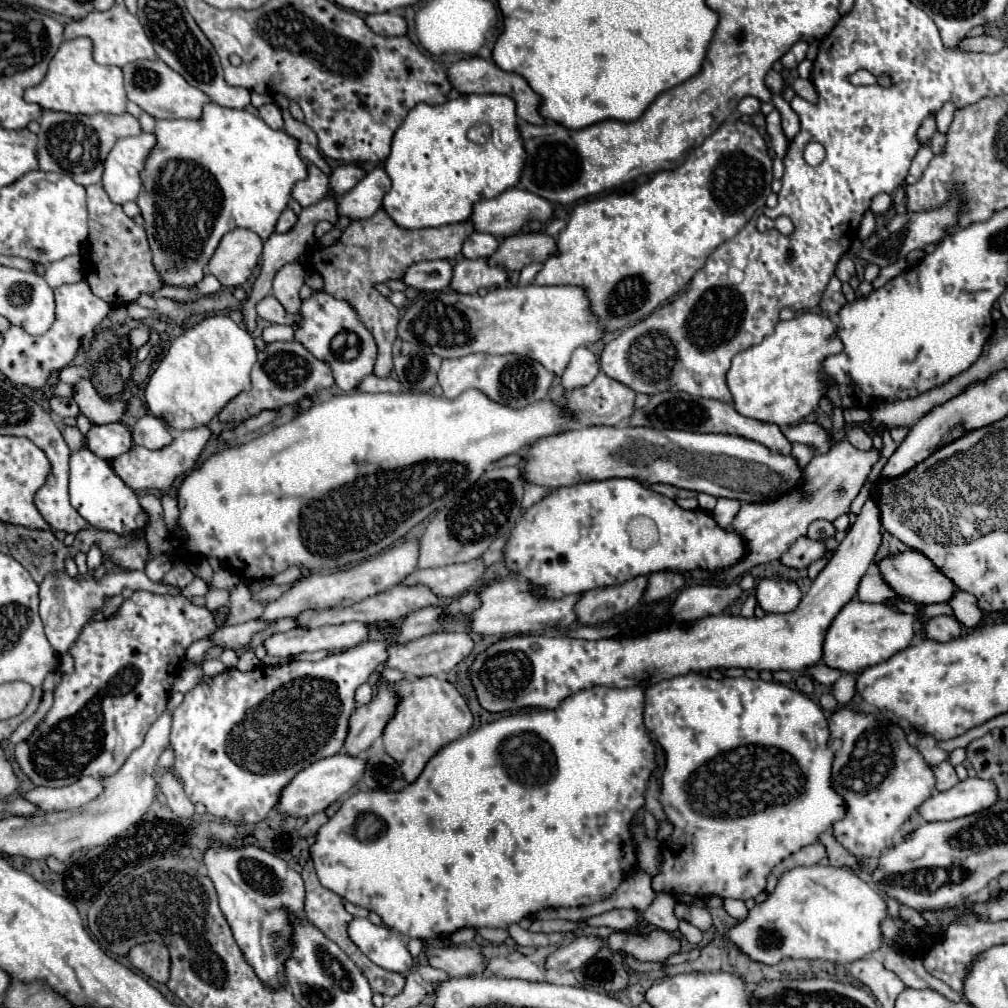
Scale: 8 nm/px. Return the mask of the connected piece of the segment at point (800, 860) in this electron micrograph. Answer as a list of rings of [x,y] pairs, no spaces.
[[[821,843],[807,845],[807,847],[803,847],[801,851],[793,853],[791,857],[787,857],[785,861],[781,861],[781,863],[775,867],[775,871],[773,871],[773,875],[769,877],[769,883],[767,883],[767,893],[773,893],[773,889],[775,889],[775,885],[777,885],[777,879],[781,877],[783,871],[791,871],[793,867],[801,867],[801,865],[815,865],[815,863],[819,863],[823,857],[827,857],[827,851],[825,851],[825,845],[821,845]]]

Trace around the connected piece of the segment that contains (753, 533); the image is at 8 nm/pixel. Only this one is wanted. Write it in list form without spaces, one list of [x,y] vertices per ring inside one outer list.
[[[833,441],[831,449],[827,453],[819,453],[813,457],[813,461],[803,469],[805,475],[805,485],[793,493],[783,495],[777,501],[767,501],[767,503],[743,503],[737,517],[731,523],[731,531],[737,531],[737,535],[743,537],[745,541],[745,555],[729,569],[723,571],[707,571],[701,569],[703,579],[711,577],[721,577],[721,579],[735,579],[743,573],[747,573],[751,567],[761,565],[761,563],[771,563],[779,559],[787,547],[799,539],[801,535],[807,533],[809,523],[817,519],[827,519],[835,521],[839,515],[849,511],[851,501],[859,495],[863,483],[867,481],[871,467],[879,461],[879,451],[873,447],[869,451],[861,451],[853,447],[849,441]]]

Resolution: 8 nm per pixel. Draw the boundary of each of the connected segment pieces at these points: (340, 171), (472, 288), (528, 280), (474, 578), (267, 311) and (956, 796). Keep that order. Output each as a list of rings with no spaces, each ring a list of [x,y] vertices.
[[[341,165],[329,177],[329,187],[331,187],[331,191],[343,195],[343,193],[351,191],[363,177],[365,177],[363,167],[359,167],[359,165]]]
[[[463,259],[455,265],[451,287],[457,293],[477,293],[479,287],[505,285],[509,273],[497,265],[489,265],[487,259]]]
[[[531,263],[531,265],[527,265],[527,267],[521,271],[517,285],[531,285],[531,283],[535,281],[535,275],[541,271],[541,267],[543,267],[541,263]]]
[[[471,559],[469,563],[451,563],[445,567],[419,569],[401,583],[403,585],[423,583],[431,587],[433,593],[439,597],[457,597],[467,589],[473,589],[483,579],[485,571],[487,567],[481,559]]]
[[[267,295],[265,299],[261,299],[257,303],[257,313],[259,313],[259,317],[267,319],[269,323],[277,323],[277,325],[297,325],[301,321],[299,315],[297,317],[295,315],[289,315],[281,307],[281,303],[275,297],[271,297],[271,295]]]
[[[965,779],[953,789],[931,795],[921,807],[919,815],[925,821],[951,821],[957,817],[973,815],[983,809],[989,809],[999,801],[997,787],[993,781],[985,779]]]

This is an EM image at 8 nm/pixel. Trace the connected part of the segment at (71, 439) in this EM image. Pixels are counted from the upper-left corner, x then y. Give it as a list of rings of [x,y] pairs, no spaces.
[[[63,427],[63,435],[67,439],[67,445],[71,447],[71,451],[77,451],[81,447],[81,433],[79,429],[71,429],[71,427]]]

